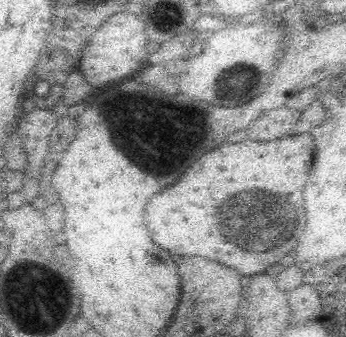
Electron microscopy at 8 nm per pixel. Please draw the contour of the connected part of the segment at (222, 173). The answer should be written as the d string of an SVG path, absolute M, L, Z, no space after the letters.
M312 133L294 135L296 137L282 137L278 141L226 143L202 155L176 185L150 199L144 219L156 245L176 255L208 257L242 275L262 273L280 261L280 257L288 257L288 253L296 249L300 229L304 229L304 197L300 197L300 193L304 193L314 157Z

